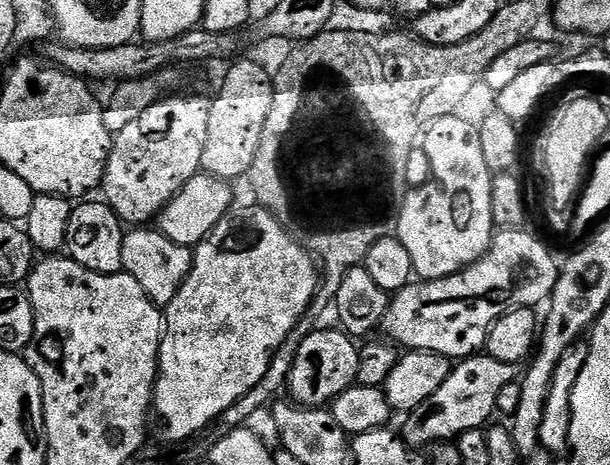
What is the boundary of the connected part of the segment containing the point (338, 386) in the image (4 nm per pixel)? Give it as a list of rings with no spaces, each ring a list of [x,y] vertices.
[[[333,327],[333,329],[313,328],[296,352],[294,367],[288,376],[286,386],[291,400],[297,405],[307,405],[309,407],[324,407],[331,403],[342,391],[346,391],[350,386],[356,384],[358,375],[358,363],[360,362],[360,349],[357,342],[349,337],[343,329]]]

